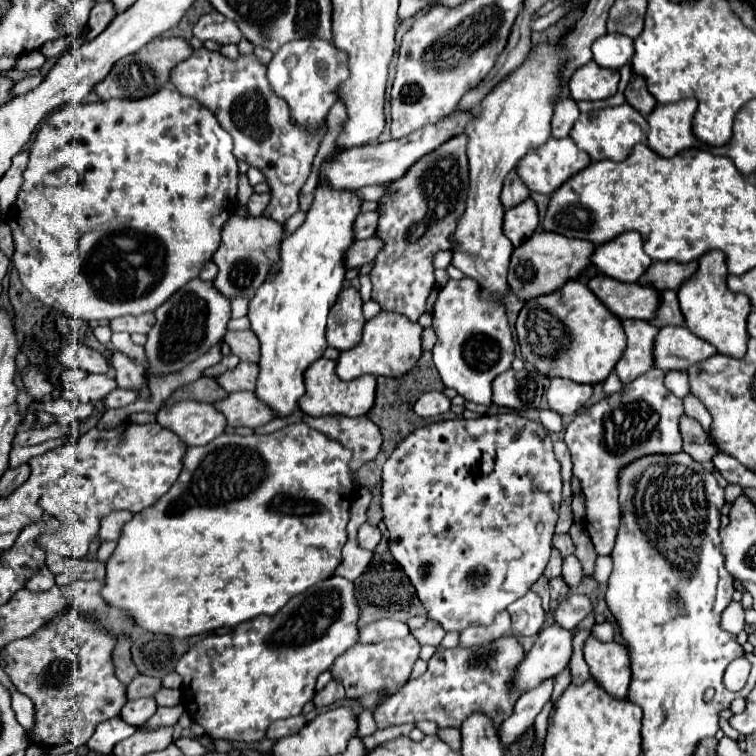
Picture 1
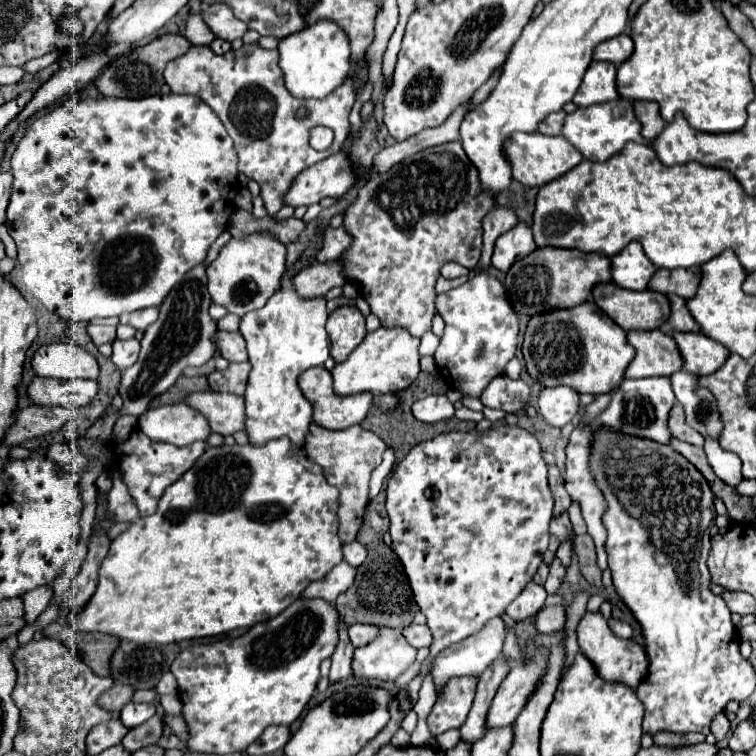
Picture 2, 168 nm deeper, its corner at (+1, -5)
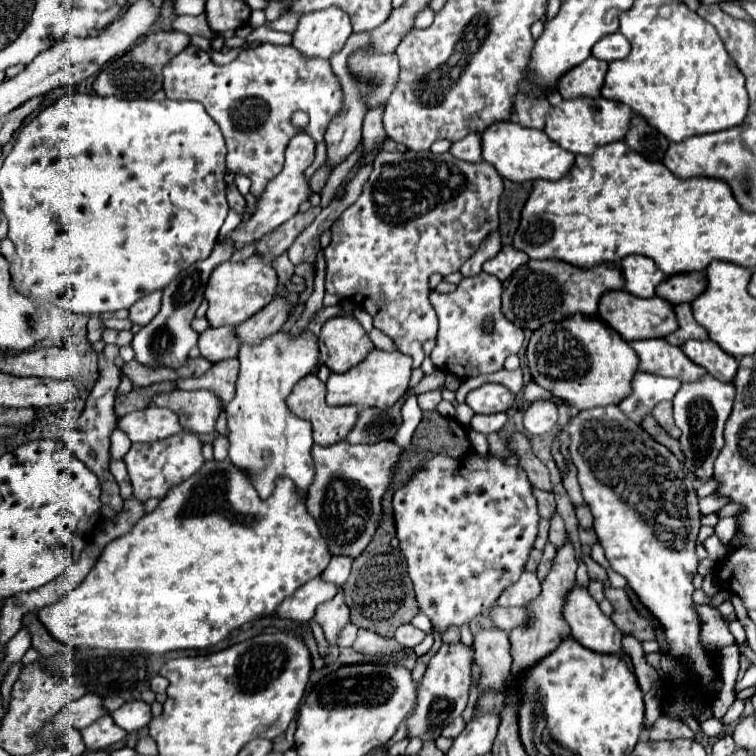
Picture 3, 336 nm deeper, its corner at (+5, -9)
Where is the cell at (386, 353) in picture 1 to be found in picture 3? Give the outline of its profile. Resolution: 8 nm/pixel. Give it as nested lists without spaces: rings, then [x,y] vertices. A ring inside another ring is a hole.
[[[372,350],[372,354],[368,354],[368,358],[352,368],[346,374],[330,374],[326,386],[328,386],[328,394],[326,394],[326,402],[330,406],[358,406],[358,408],[390,408],[394,406],[406,392],[408,382],[410,382],[410,372],[412,372],[412,358],[408,358],[406,354],[400,354],[398,350],[394,352],[384,352],[384,350]]]

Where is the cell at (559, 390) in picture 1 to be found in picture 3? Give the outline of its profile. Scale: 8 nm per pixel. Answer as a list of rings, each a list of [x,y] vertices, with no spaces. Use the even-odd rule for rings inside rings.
[[[536,400],[524,412],[524,428],[528,434],[546,434],[556,426],[558,410],[550,400]]]

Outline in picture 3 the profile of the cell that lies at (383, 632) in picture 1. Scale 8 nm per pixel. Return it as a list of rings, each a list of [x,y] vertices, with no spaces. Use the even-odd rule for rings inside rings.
[[[346,624],[346,626],[338,632],[336,644],[338,644],[338,646],[352,646],[354,640],[356,640],[356,632],[358,632],[358,628],[356,628],[354,624]]]

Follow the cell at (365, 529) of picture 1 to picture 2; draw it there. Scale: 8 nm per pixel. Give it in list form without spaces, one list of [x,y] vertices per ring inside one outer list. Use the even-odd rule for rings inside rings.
[[[358,540],[344,544],[344,560],[352,566],[360,566],[368,556],[368,548],[364,544],[360,544]]]

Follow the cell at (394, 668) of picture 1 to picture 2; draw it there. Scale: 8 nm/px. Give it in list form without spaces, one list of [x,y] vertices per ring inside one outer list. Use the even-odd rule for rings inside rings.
[[[384,628],[384,634],[364,648],[354,650],[352,672],[356,678],[392,682],[416,660],[416,648],[398,630]]]

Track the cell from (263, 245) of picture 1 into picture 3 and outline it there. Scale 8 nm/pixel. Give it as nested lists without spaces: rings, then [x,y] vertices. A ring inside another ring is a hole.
[[[252,254],[244,262],[222,262],[210,276],[210,282],[206,286],[206,300],[208,300],[208,312],[206,318],[212,328],[218,326],[238,326],[240,322],[248,320],[256,310],[262,310],[268,302],[272,302],[276,294],[276,270],[272,266],[264,264],[264,258],[258,254]]]

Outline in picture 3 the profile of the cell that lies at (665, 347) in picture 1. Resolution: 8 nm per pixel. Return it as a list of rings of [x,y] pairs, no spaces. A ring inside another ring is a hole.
[[[688,340],[682,346],[684,354],[698,366],[706,368],[718,380],[732,382],[738,370],[738,360],[726,354],[716,342],[712,340]]]

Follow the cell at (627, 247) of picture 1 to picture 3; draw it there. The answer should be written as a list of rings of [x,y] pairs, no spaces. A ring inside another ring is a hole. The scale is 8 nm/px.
[[[632,256],[624,258],[620,266],[626,278],[626,290],[638,298],[652,298],[656,294],[656,286],[666,278],[664,272],[656,268],[652,258]]]

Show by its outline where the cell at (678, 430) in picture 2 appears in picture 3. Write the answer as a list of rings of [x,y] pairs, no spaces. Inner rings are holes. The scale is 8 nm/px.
[[[660,402],[654,406],[652,410],[652,416],[658,420],[658,424],[672,436],[672,438],[680,438],[680,430],[676,428],[674,424],[674,418],[672,418],[672,402]]]

